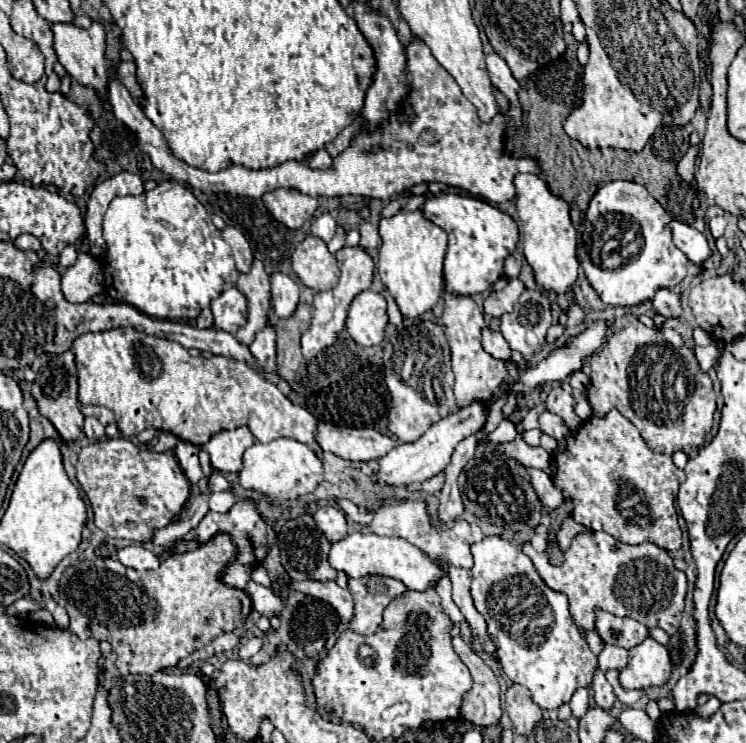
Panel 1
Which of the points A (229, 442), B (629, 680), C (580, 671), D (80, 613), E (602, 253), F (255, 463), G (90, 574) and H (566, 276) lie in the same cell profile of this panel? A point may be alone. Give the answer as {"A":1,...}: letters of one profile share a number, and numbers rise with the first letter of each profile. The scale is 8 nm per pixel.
{"A":1,"B":2,"C":3,"D":4,"E":5,"F":6,"G":4,"H":7}

